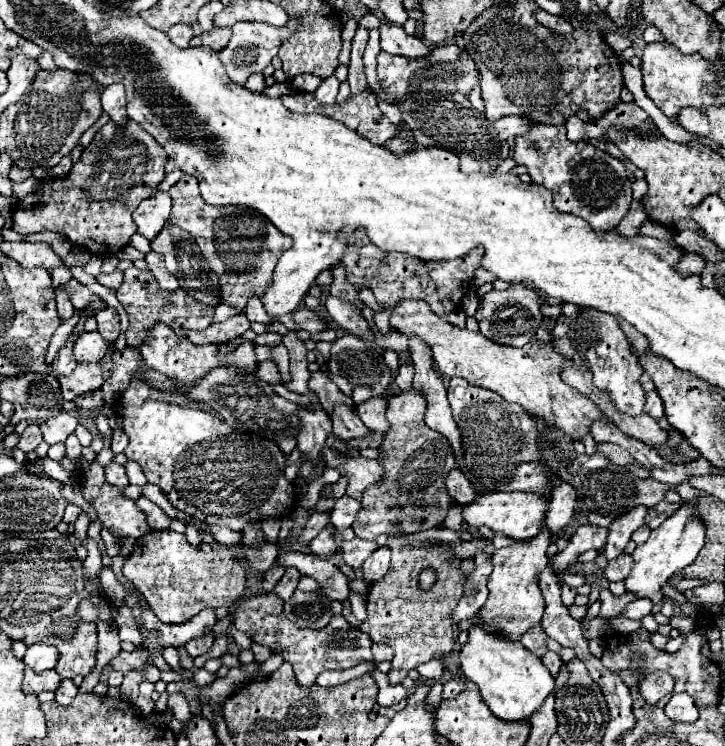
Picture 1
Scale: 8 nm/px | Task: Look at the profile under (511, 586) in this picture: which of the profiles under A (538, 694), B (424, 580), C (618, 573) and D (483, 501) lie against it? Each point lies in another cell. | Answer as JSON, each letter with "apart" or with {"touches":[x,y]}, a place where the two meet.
{"A":{"touches":[495,630]},"B":"apart","C":"apart","D":{"touches":[532,536]}}

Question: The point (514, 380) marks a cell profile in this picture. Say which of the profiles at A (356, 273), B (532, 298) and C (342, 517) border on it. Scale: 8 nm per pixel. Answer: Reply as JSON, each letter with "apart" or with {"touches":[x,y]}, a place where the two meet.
{"A":{"touches":[425,302]},"B":{"touches":[504,344]},"C":"apart"}

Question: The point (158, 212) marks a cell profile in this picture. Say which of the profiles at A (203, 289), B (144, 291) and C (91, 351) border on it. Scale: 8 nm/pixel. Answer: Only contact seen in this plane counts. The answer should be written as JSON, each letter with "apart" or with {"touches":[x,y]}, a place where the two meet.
{"A":{"touches":[157,233]},"B":"apart","C":"apart"}

